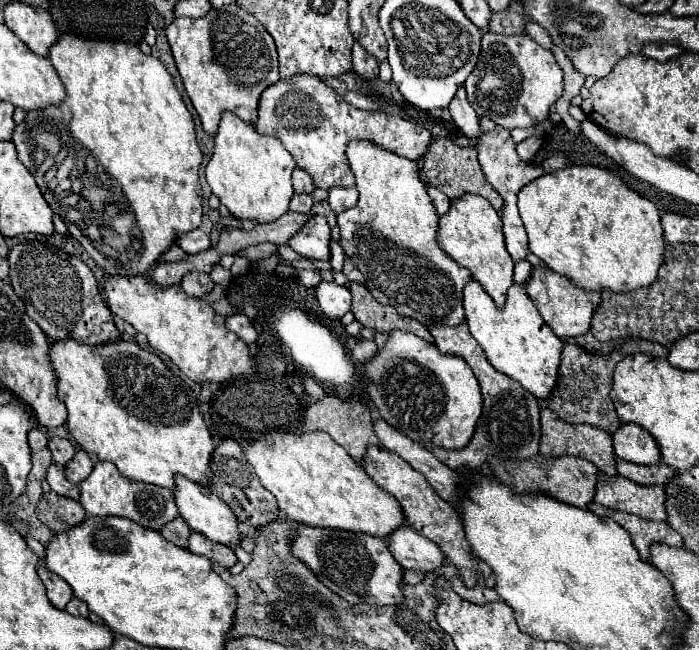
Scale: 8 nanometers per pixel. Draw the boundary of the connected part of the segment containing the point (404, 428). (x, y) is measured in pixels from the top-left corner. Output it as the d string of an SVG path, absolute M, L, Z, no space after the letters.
M394 331L388 337L384 349L380 349L378 355L364 365L364 377L370 381L366 383L366 391L372 403L376 405L380 417L388 425L410 437L412 441L418 443L432 441L444 449L462 449L472 439L478 417L482 413L482 395L478 381L464 359L454 355L444 355L438 351L436 345L426 343L424 339L408 331Z

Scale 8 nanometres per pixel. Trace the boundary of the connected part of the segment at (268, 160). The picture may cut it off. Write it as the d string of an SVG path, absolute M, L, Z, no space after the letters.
M224 113L214 139L214 155L206 165L206 181L212 193L228 207L236 219L248 219L258 225L272 223L288 211L294 195L292 171L296 163L276 137L260 135L254 125L240 121L234 113Z

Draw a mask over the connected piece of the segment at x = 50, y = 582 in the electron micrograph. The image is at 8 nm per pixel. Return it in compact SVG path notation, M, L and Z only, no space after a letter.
M44 565L38 567L38 575L40 575L40 579L42 579L44 585L46 585L46 593L48 593L50 603L52 603L54 607L58 607L58 609L64 609L66 603L72 599L72 589L70 589L70 585L68 585L64 579L60 579L56 573L48 571Z

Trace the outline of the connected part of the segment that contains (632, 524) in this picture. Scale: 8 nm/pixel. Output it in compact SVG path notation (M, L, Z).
M590 503L590 511L600 515L600 517L610 517L618 525L622 525L630 533L630 537L632 537L632 541L634 541L634 545L640 551L640 557L644 561L650 561L652 543L664 543L664 545L670 545L670 547L682 547L682 535L676 533L668 523L648 521L648 519L642 519L638 515L620 513L620 511L608 509L608 507L598 505L598 503Z

